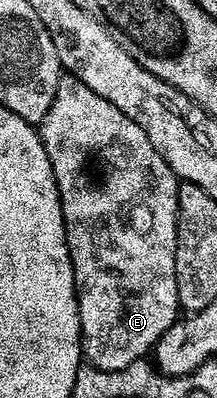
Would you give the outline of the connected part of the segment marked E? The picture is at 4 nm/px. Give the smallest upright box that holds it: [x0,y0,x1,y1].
[39,76,182,372]

